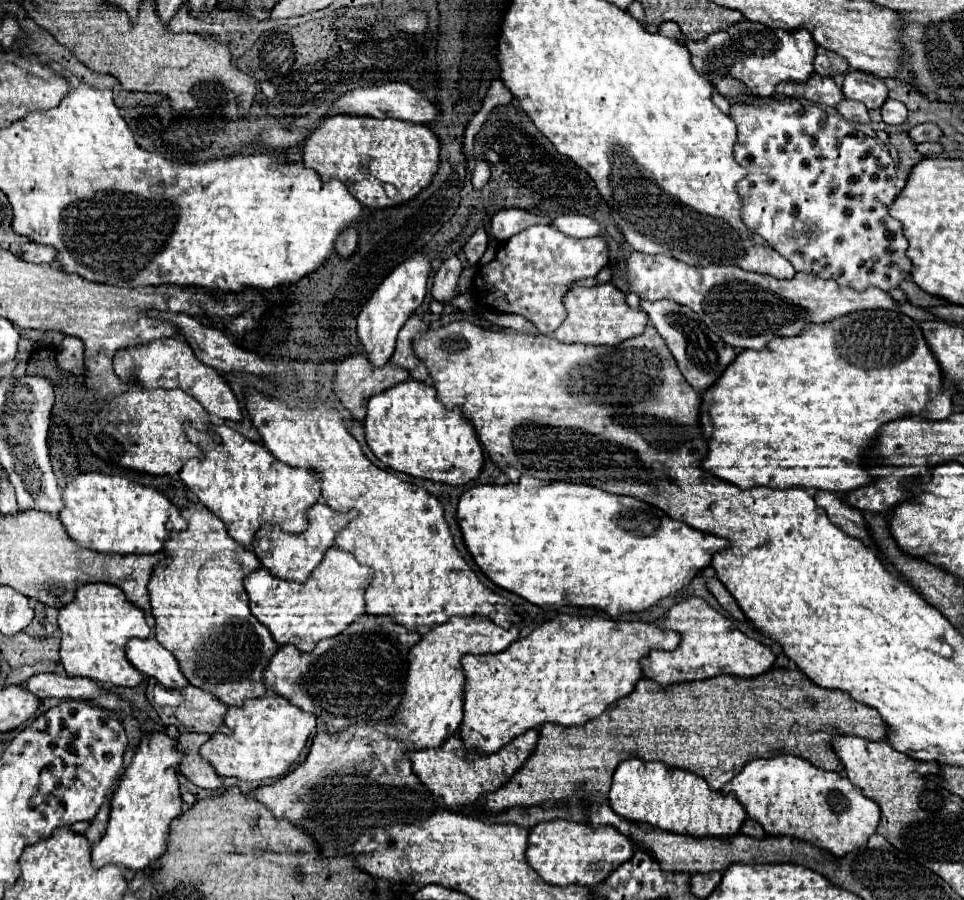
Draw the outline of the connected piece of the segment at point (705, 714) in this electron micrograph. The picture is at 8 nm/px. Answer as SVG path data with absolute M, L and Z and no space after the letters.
M772 668L770 672L756 678L736 678L722 674L708 680L676 682L670 686L662 686L650 678L642 678L638 680L632 694L616 700L598 718L582 726L564 728L556 724L544 724L540 728L540 738L534 752L504 786L486 794L476 804L458 810L464 810L464 814L468 816L486 816L500 814L516 806L542 806L544 802L566 804L574 796L588 798L590 802L596 794L608 794L616 766L636 756L642 760L658 760L672 768L698 774L708 782L712 790L722 790L722 786L730 782L732 776L736 776L748 760L770 758L778 756L780 752L800 756L822 770L842 772L842 764L830 746L832 730L834 734L884 740L888 728L882 722L880 714L874 712L874 708L856 702L854 698L850 698L850 694L842 690L824 690L816 686L800 670Z

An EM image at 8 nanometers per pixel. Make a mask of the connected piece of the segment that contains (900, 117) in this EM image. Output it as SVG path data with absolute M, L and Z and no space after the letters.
M886 100L882 106L882 120L886 124L904 124L908 120L908 108L898 100Z

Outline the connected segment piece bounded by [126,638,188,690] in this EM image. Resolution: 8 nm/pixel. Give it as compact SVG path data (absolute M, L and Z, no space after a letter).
M156 638L130 640L126 644L128 660L146 676L156 678L164 688L186 688L186 678L172 652L168 652Z

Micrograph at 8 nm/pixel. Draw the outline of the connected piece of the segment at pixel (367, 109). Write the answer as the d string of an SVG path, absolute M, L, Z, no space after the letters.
M388 82L380 86L368 86L368 88L356 88L346 94L342 94L328 110L326 116L320 120L338 116L338 114L348 114L348 116L372 116L372 118L398 118L398 120L408 120L416 124L430 124L436 120L436 108L432 102L428 102L420 92L410 88L408 84L402 82Z

